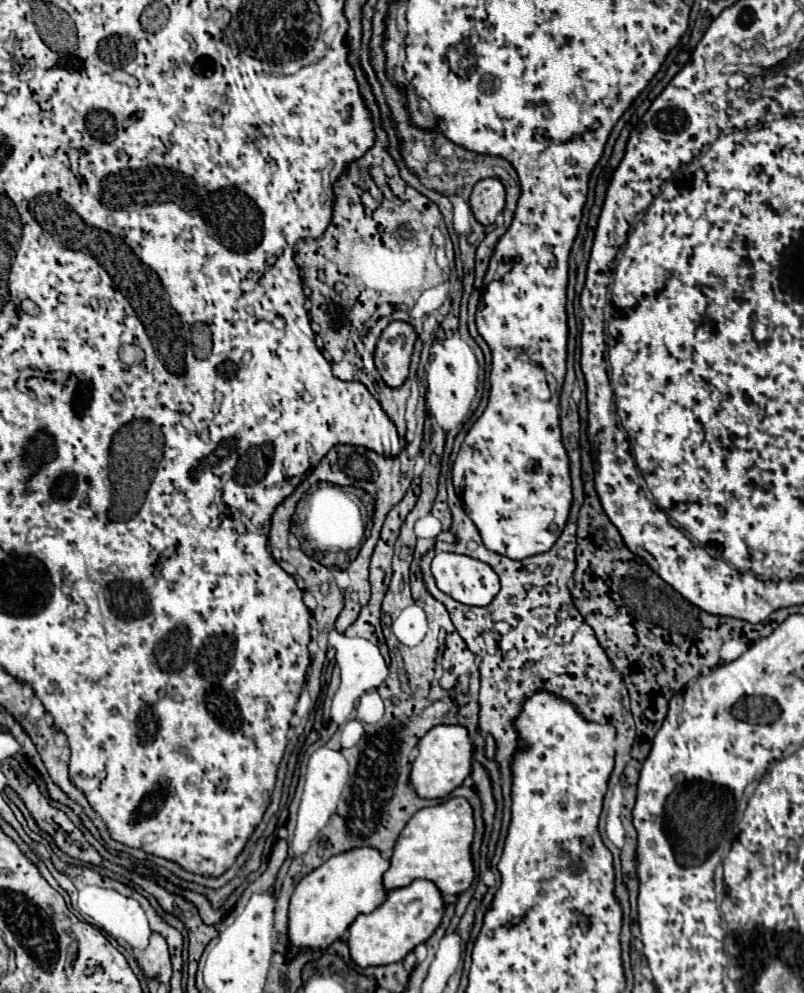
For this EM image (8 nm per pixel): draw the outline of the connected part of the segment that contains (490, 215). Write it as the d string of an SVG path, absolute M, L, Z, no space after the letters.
M499 178L479 180L473 188L469 204L477 222L481 222L483 226L491 226L497 214L505 208L505 188L501 180Z

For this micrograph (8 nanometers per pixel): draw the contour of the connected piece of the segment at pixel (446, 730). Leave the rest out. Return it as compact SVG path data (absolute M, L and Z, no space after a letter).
M439 724L419 740L419 756L413 760L411 784L421 798L445 798L471 774L473 742L469 730L459 724Z

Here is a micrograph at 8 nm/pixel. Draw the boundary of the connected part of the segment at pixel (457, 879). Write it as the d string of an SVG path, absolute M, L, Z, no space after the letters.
M449 798L433 808L419 810L399 834L399 842L391 854L391 866L383 876L385 888L395 890L409 886L417 878L425 878L435 882L445 896L465 892L475 878L471 860L473 834L473 808L465 798Z

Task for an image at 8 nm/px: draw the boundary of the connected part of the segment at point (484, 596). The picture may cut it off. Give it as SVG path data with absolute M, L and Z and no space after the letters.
M439 552L431 562L431 572L433 572L437 588L441 592L445 592L453 600L467 604L467 606L489 606L501 588L499 576L495 574L495 570L489 564L469 558L469 556L461 556L461 554Z

